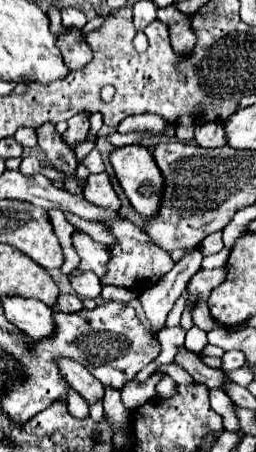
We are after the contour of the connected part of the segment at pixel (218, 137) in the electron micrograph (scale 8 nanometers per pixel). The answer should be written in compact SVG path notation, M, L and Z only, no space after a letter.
M220 123L212 125L196 125L194 141L200 147L224 147L226 145L226 133Z

